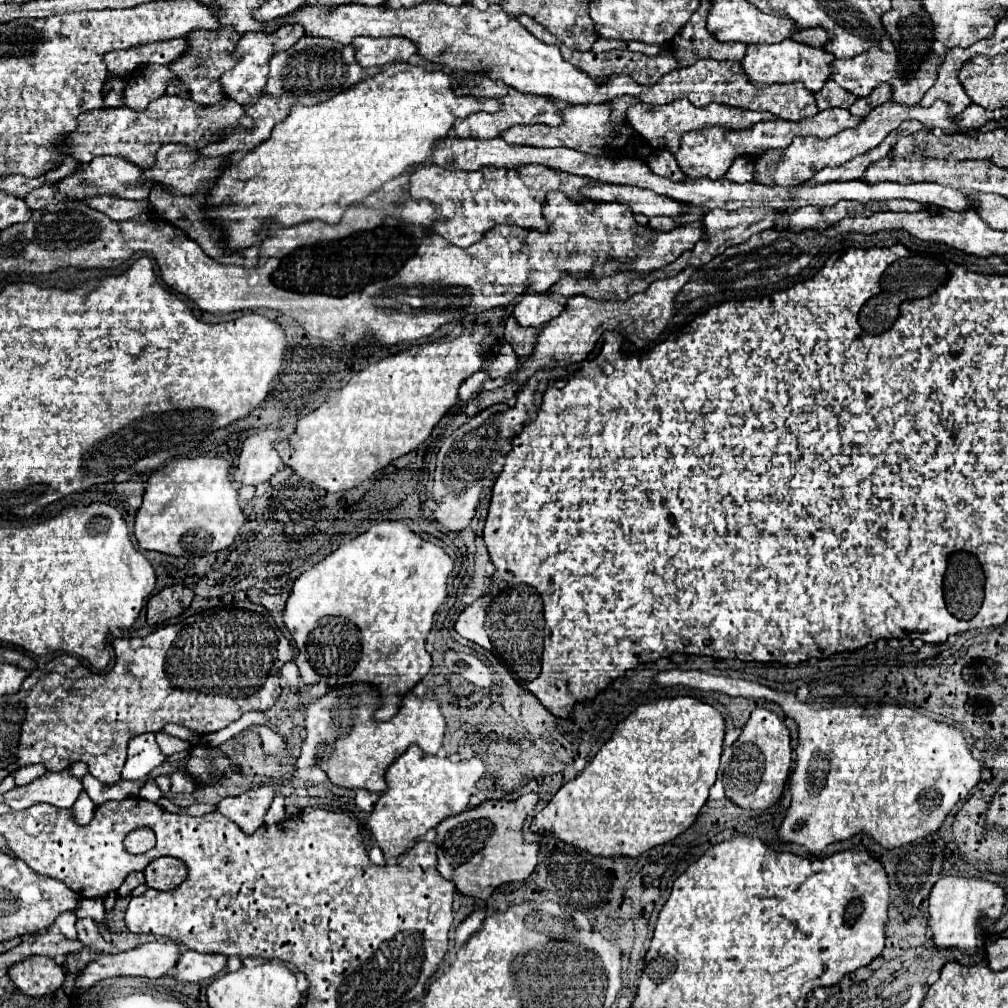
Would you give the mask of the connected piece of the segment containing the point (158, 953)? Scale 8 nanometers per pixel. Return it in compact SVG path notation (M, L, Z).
M167 939L167 941L153 941L153 943L141 943L133 949L127 949L127 951L121 951L117 955L109 955L109 953L103 953L97 961L89 963L85 967L85 971L81 973L81 977L77 979L77 987L79 991L87 991L91 985L95 985L97 981L101 979L107 979L107 977L117 977L117 975L135 975L135 977L151 977L151 979L157 979L157 977L163 977L169 973L171 967L175 967L175 963L179 961L179 955L181 955L181 943L179 941L173 941L173 939Z

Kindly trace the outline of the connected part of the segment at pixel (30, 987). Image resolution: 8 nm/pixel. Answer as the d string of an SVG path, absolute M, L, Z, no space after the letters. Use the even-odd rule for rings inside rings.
M31 955L7 971L9 979L15 983L19 991L31 997L41 997L53 993L61 987L65 979L63 967L59 967L53 959L43 955Z

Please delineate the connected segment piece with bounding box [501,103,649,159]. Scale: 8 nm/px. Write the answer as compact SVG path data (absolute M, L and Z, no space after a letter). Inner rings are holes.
M577 105L567 107L563 111L565 123L559 127L549 125L519 125L501 133L507 143L513 145L533 145L533 147L569 147L587 155L603 155L603 157L633 157L643 159L643 151L649 143L631 127L629 121L611 121L611 105Z

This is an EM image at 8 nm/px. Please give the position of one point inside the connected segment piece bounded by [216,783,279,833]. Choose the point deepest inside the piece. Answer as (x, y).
(248, 809)

